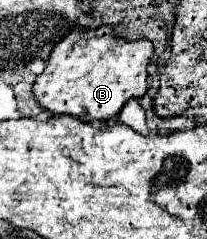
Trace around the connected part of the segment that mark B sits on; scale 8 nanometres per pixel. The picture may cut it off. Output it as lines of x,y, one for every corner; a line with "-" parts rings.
101,26
97,30
81,30
81,32
73,30
65,40
61,40
53,48
45,70
37,76
33,84
33,96
41,108
45,108
55,116
69,114
75,118
85,116
85,120
89,122
95,120
107,122
121,112
125,102
133,98
141,98
147,92
147,64
151,56
153,56
153,44
149,40
127,42
123,38
115,38
111,30
107,30
107,26

